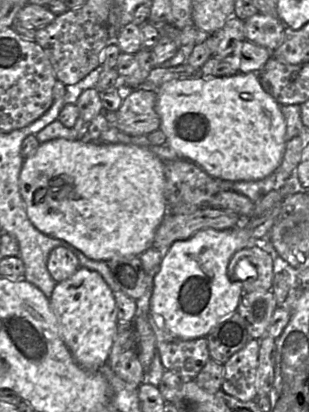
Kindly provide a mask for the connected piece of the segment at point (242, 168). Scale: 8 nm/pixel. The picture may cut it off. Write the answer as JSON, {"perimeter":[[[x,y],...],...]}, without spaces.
{"perimeter":[[[256,72],[170,80],[159,88],[156,111],[170,146],[209,175],[227,181],[257,181],[274,173],[286,148],[281,105],[266,93]]]}

